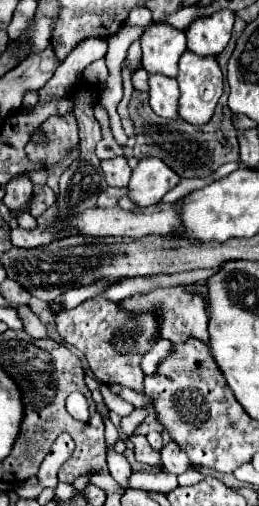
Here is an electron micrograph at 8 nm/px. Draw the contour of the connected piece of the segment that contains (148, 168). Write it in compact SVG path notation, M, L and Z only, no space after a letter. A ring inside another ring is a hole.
M149 157L139 161L137 169L133 169L131 181L127 185L129 189L129 199L137 207L149 207L155 205L163 199L167 191L171 191L181 177L171 171L163 161L157 157Z

